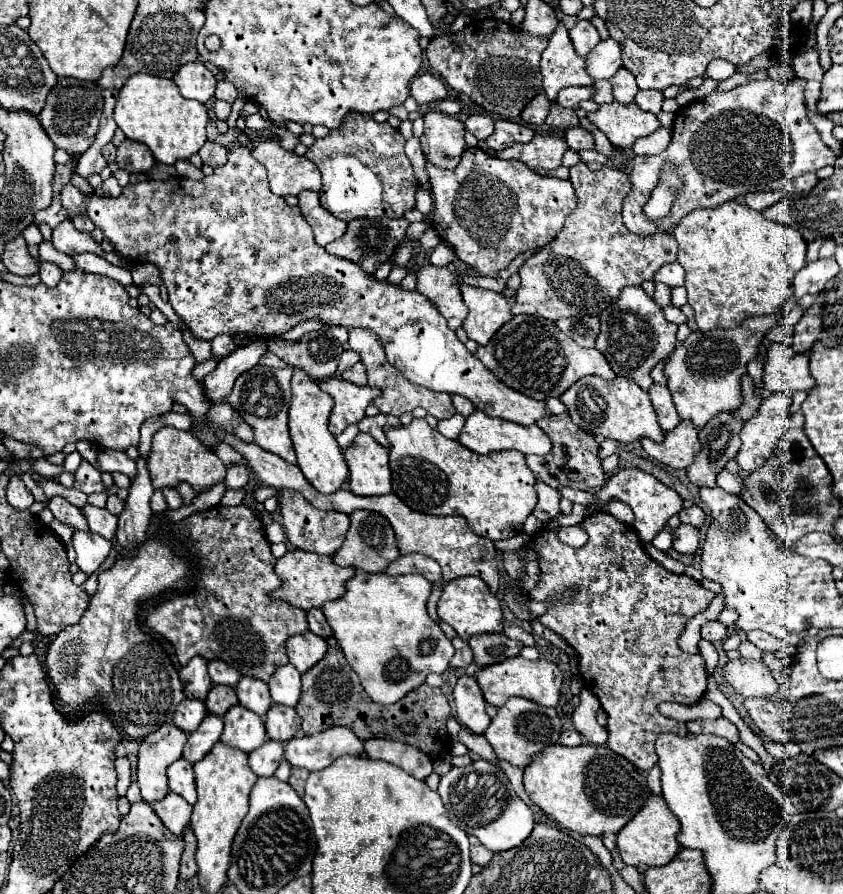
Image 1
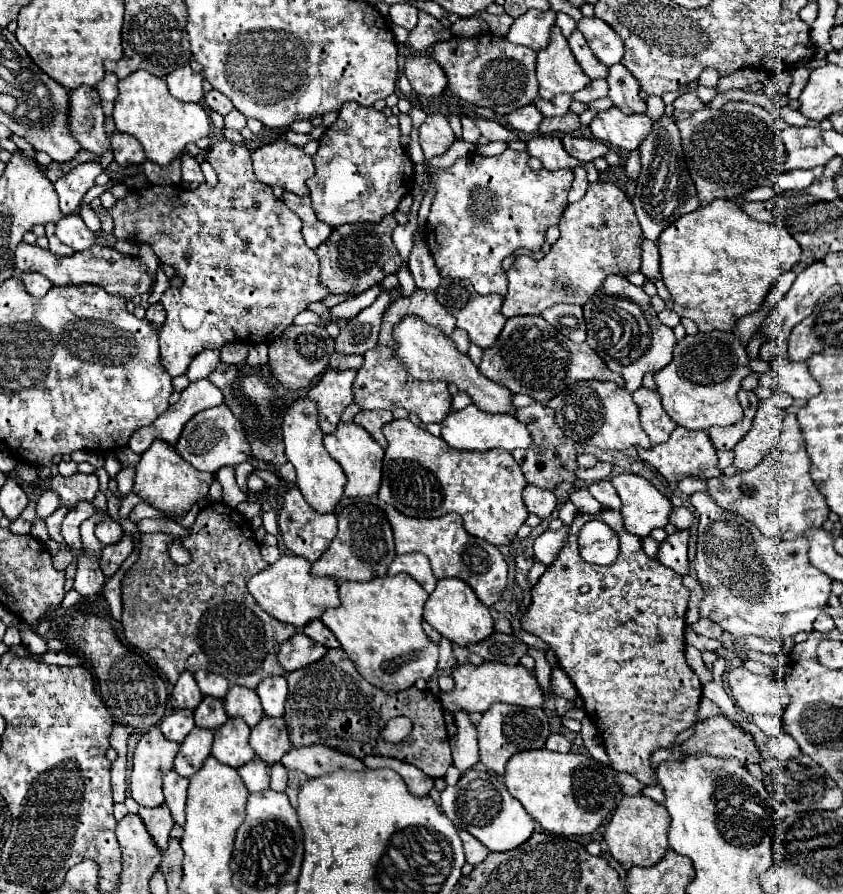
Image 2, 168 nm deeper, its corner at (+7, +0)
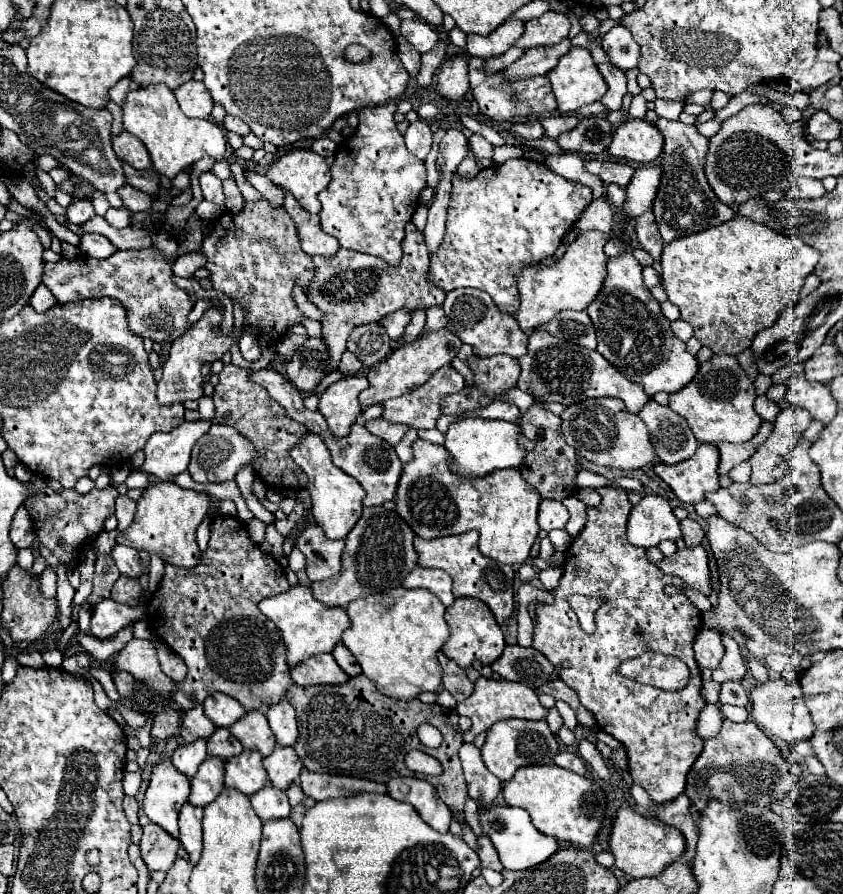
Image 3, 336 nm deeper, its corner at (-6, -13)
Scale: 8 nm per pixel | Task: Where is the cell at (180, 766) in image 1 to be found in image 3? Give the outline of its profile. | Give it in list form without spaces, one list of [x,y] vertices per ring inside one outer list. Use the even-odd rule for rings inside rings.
[[[185,803],[181,807],[181,813],[179,813],[179,829],[181,829],[179,841],[187,849],[189,859],[193,863],[197,863],[199,855],[201,855],[201,817],[203,817],[201,807],[195,807],[191,803]]]

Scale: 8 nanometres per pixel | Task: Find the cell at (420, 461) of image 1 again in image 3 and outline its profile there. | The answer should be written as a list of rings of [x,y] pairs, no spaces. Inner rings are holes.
[[[417,439],[411,447],[413,447],[413,459],[403,465],[403,473],[395,495],[395,511],[405,519],[405,523],[415,531],[415,535],[423,539],[435,539],[477,529],[479,551],[483,555],[499,559],[499,563],[509,563],[513,567],[523,565],[529,559],[531,545],[539,533],[537,507],[541,503],[541,495],[521,477],[519,469],[497,469],[495,473],[489,473],[485,477],[465,477],[459,473],[451,473],[449,455],[443,445]]]

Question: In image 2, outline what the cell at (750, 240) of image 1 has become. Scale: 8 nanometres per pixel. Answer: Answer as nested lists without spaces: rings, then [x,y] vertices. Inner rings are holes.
[[[714,200],[678,218],[658,238],[660,274],[672,296],[672,310],[690,318],[700,332],[730,332],[736,322],[762,308],[772,284],[790,270],[802,248],[784,228],[748,218],[732,200]]]

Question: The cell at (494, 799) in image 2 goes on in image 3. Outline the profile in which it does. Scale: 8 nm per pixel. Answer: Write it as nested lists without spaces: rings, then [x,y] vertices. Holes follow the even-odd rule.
[[[493,803],[489,807],[479,809],[479,823],[481,823],[483,835],[487,835],[491,839],[491,843],[495,845],[505,869],[519,871],[519,869],[539,865],[543,861],[547,861],[547,857],[551,857],[551,853],[555,853],[559,849],[559,843],[553,837],[547,837],[541,831],[537,831],[531,823],[529,813],[519,809],[519,807]]]

